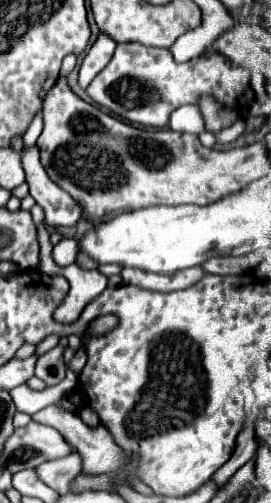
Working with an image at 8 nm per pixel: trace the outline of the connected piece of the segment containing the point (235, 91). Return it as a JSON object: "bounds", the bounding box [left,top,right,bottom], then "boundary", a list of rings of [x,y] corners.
{"bounds":[89,43,251,129],"boundary":[[[117,43],[115,55],[109,65],[89,83],[89,97],[113,111],[115,115],[157,129],[169,125],[171,113],[187,103],[197,103],[199,97],[211,95],[221,101],[223,107],[239,107],[239,101],[247,97],[251,71],[235,65],[221,53],[207,51],[187,63],[177,63],[169,49],[147,47],[139,43]]]}

